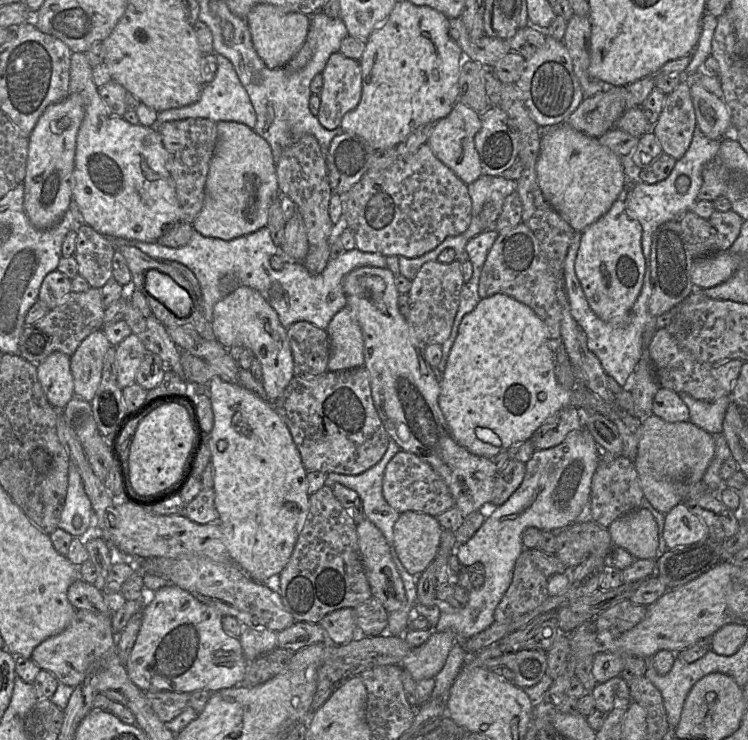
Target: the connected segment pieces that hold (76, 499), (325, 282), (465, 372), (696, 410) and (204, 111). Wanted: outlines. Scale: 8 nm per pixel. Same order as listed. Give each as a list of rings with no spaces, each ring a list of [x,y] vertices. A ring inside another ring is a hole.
[[[70,464],[68,472],[68,488],[64,507],[61,513],[58,528],[75,537],[88,537],[94,530],[95,514],[91,502],[85,493],[81,476],[75,467]],[[75,515],[82,519],[79,528],[74,528],[72,520]]]
[[[266,226],[231,240],[206,237],[193,228],[188,244],[179,248],[166,247],[158,242],[127,240],[130,241],[130,245],[156,260],[175,261],[188,267],[200,284],[201,305],[205,318],[211,323],[215,304],[235,289],[248,286],[260,292],[277,312],[281,324],[286,329],[295,322],[307,321],[326,330],[333,316],[347,305],[342,287],[343,278],[359,267],[387,267],[386,256],[354,248],[330,259],[319,275],[311,275],[302,263],[288,259],[281,270],[274,270],[270,265],[270,258],[275,254],[281,254],[281,249],[273,243]]]
[[[496,293],[492,296],[480,299],[476,307],[470,313],[464,315],[456,339],[450,350],[445,371],[442,374],[439,394],[439,407],[449,426],[451,436],[457,444],[474,455],[493,459],[498,453],[508,450],[511,446],[529,440],[533,433],[544,422],[553,417],[562,408],[571,406],[580,411],[586,411],[587,413],[599,413],[608,419],[611,406],[603,401],[598,395],[591,392],[584,384],[577,383],[572,389],[566,389],[559,384],[555,376],[554,342],[560,341],[552,341],[548,338],[545,324],[529,306],[503,293]],[[478,427],[492,429],[499,437],[501,445],[498,447],[493,446],[478,439],[475,434]]]
[[[677,393],[689,409],[689,421],[697,427],[715,435],[722,433],[727,407],[732,402],[730,396],[707,402],[696,400],[686,393]]]
[[[216,54],[217,71],[212,81],[205,84],[198,101],[193,104],[170,108],[157,112],[155,123],[151,126],[157,130],[158,125],[167,121],[181,120],[186,118],[206,118],[214,121],[235,121],[255,128],[256,112],[250,101],[249,95],[234,69],[233,64],[225,56]]]

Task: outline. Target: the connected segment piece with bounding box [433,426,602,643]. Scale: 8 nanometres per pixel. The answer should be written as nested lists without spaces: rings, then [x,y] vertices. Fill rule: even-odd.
[[[584,426],[579,430],[573,430],[564,439],[564,441],[552,448],[536,450],[530,460],[526,463],[526,472],[522,483],[510,498],[485,518],[484,523],[475,533],[475,535],[466,543],[457,545],[455,555],[457,555],[461,564],[460,572],[467,572],[467,566],[476,562],[484,565],[484,583],[479,589],[472,586],[469,593],[468,603],[464,608],[456,609],[455,612],[441,611],[440,619],[433,628],[433,632],[443,632],[450,630],[456,636],[456,643],[476,635],[495,622],[495,610],[502,600],[504,594],[512,583],[514,567],[518,557],[525,550],[522,542],[522,533],[528,527],[535,527],[541,531],[553,532],[557,536],[563,528],[571,525],[576,521],[583,509],[589,504],[591,494],[592,477],[599,465],[601,449],[595,442],[593,436]],[[481,609],[477,618],[473,620],[473,610]]]

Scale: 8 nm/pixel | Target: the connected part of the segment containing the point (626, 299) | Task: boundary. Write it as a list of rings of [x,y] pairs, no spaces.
[[[620,198],[582,232],[575,272],[590,308],[605,322],[625,315],[641,291],[645,273],[641,239],[641,224],[627,215],[625,202]]]

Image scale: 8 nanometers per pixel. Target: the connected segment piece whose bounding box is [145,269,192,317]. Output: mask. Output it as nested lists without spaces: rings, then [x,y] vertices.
[[[157,269],[148,270],[145,275],[145,288],[177,316],[189,315],[192,308],[191,298],[170,276]]]

